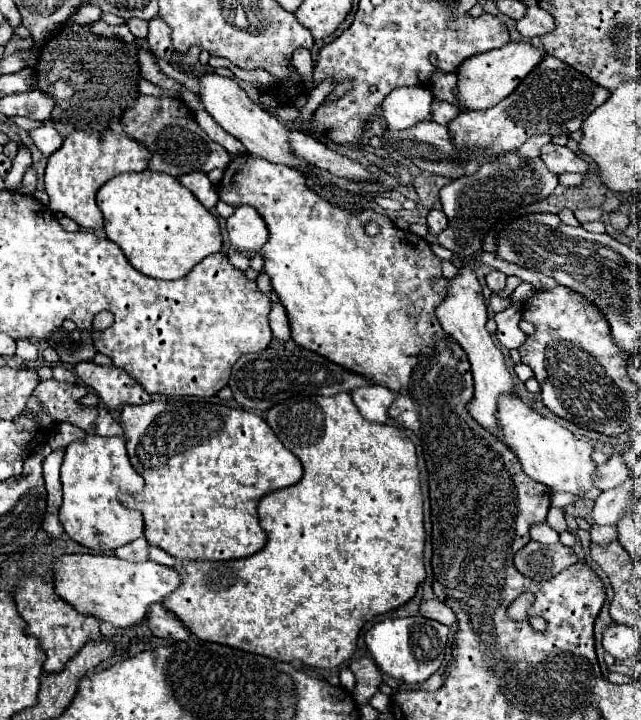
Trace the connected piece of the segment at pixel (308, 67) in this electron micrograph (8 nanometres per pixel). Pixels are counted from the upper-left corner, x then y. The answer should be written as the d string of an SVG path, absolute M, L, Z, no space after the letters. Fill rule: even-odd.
M296 48L296 52L292 54L292 62L298 68L298 72L304 76L304 82L312 80L312 56L306 48Z

